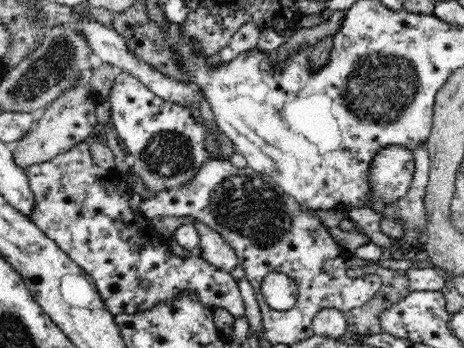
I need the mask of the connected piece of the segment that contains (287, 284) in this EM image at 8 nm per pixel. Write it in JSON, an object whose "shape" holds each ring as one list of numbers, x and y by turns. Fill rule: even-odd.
{"shape":[[281,273,267,274,262,281,262,294,271,312,290,310,299,297,297,284,288,276]]}

